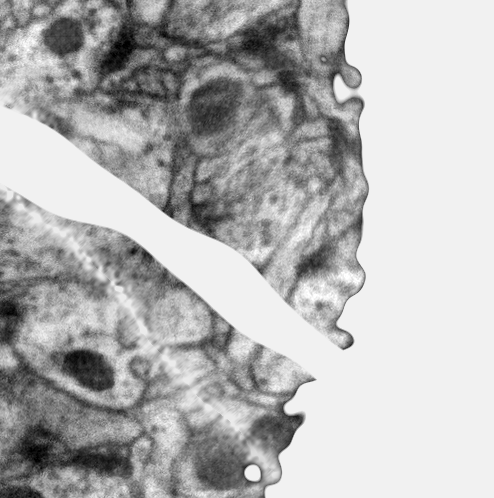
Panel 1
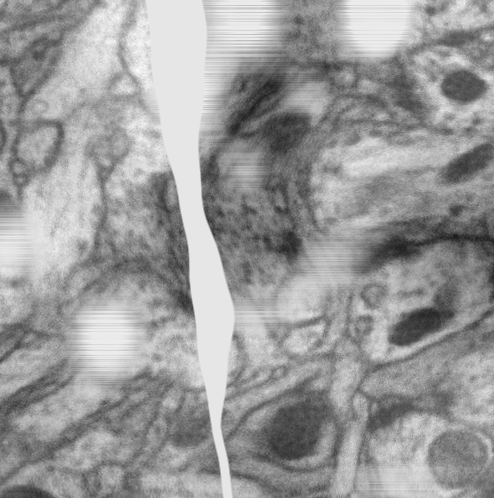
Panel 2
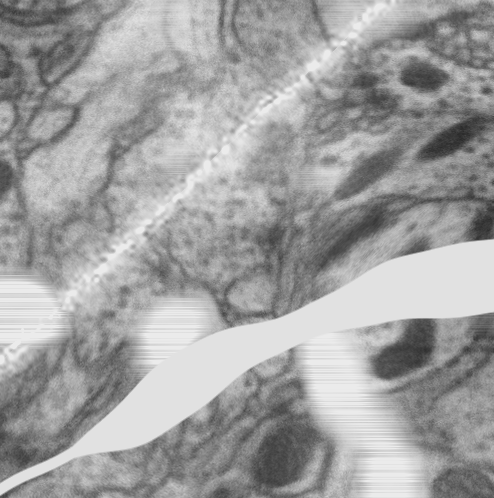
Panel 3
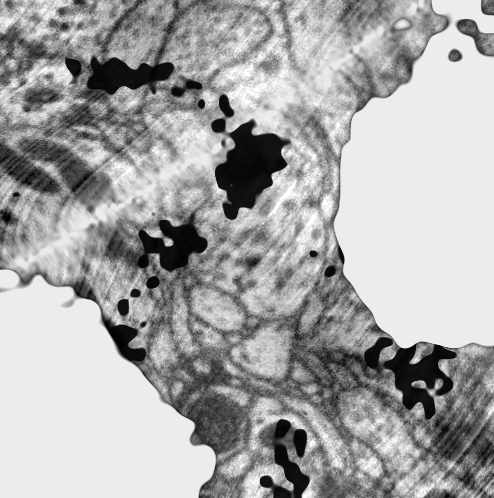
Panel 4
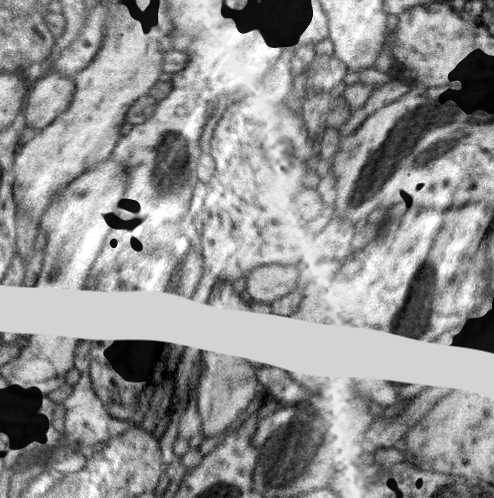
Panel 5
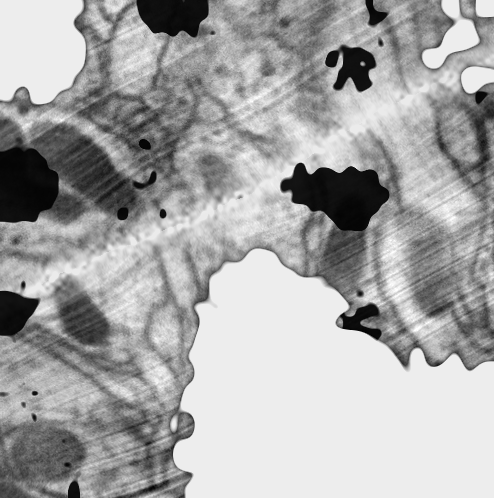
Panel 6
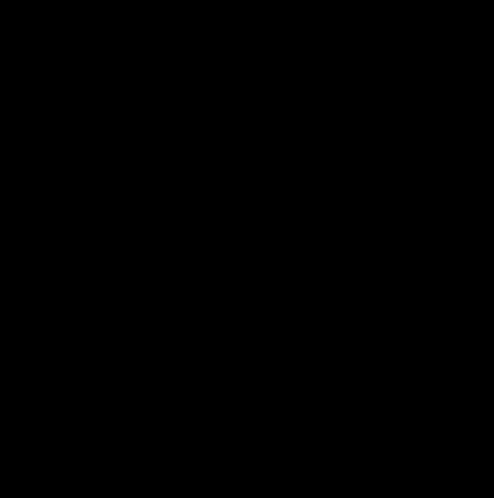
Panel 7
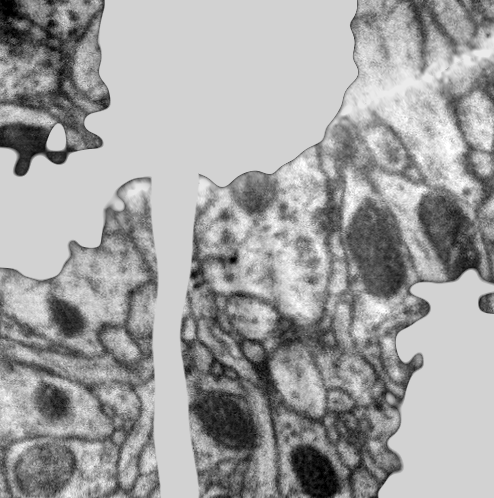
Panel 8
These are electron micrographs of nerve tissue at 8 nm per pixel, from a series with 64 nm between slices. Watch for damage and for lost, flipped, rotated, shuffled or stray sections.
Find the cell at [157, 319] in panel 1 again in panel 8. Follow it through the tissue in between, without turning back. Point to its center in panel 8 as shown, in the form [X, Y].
[252, 318]

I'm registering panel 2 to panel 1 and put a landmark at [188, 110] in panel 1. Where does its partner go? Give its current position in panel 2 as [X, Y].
[306, 133]

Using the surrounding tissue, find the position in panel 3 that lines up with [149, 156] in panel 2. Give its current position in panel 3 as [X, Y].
[176, 136]

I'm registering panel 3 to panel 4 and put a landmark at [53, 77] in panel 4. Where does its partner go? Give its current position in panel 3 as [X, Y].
[409, 61]

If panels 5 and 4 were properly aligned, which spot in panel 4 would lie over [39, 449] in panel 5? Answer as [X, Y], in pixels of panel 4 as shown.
[467, 435]

